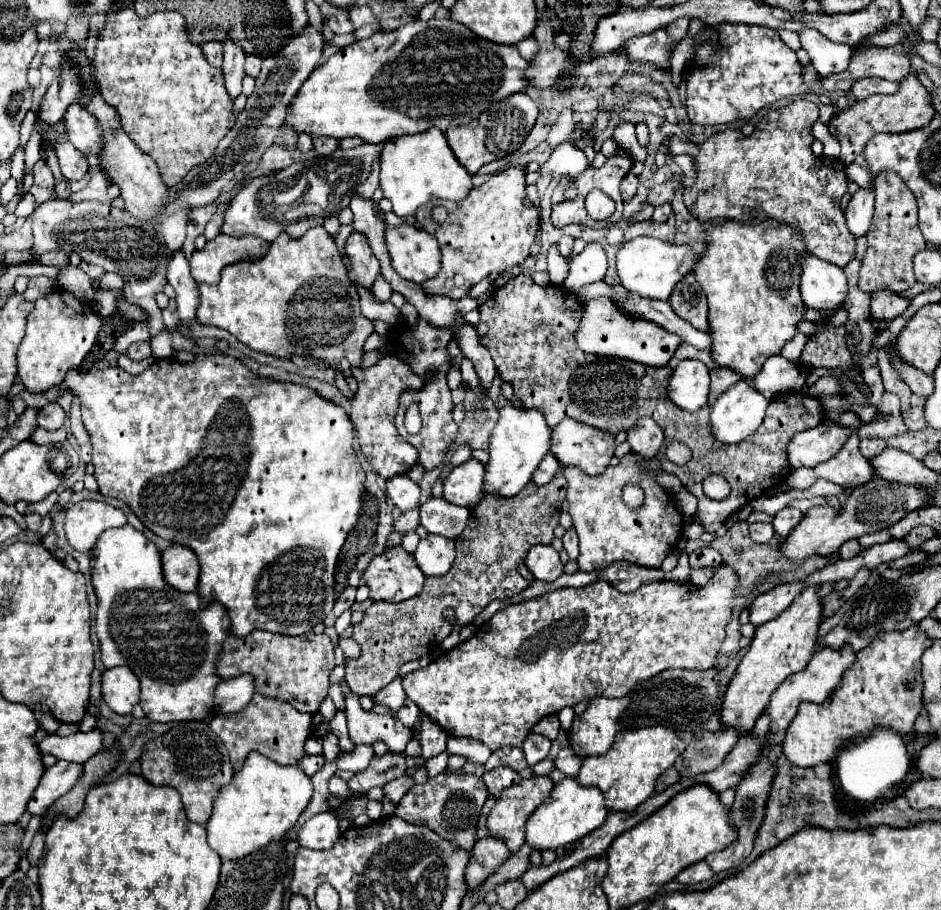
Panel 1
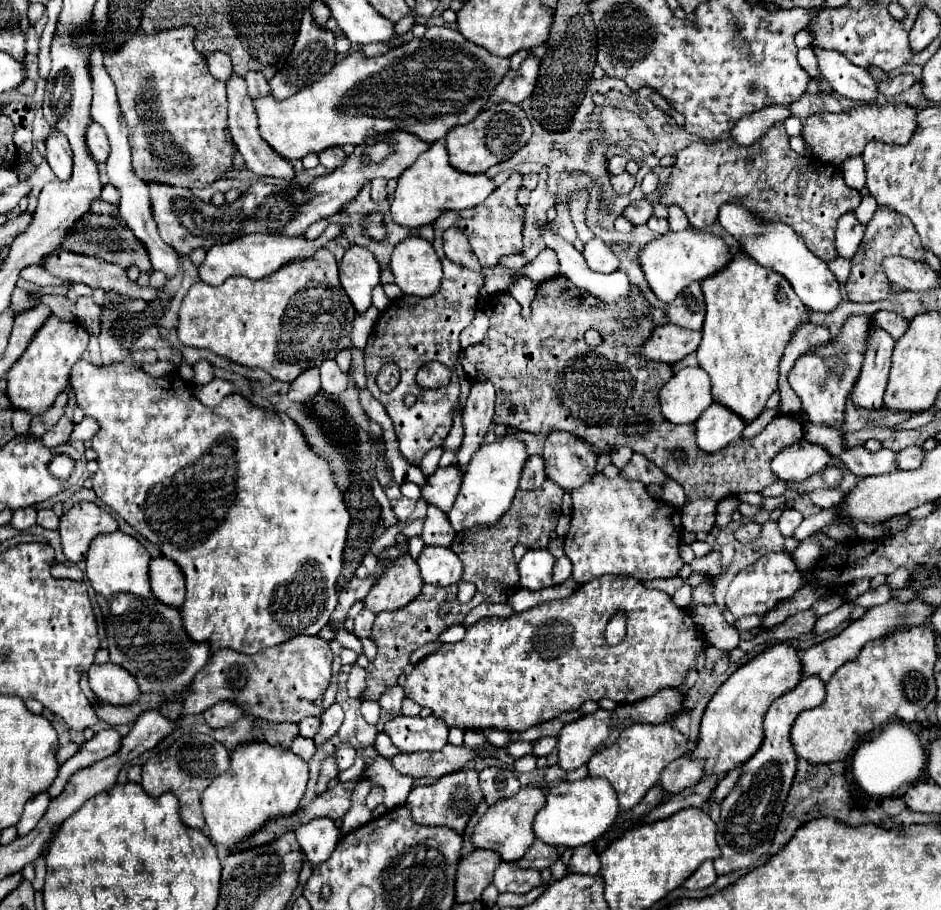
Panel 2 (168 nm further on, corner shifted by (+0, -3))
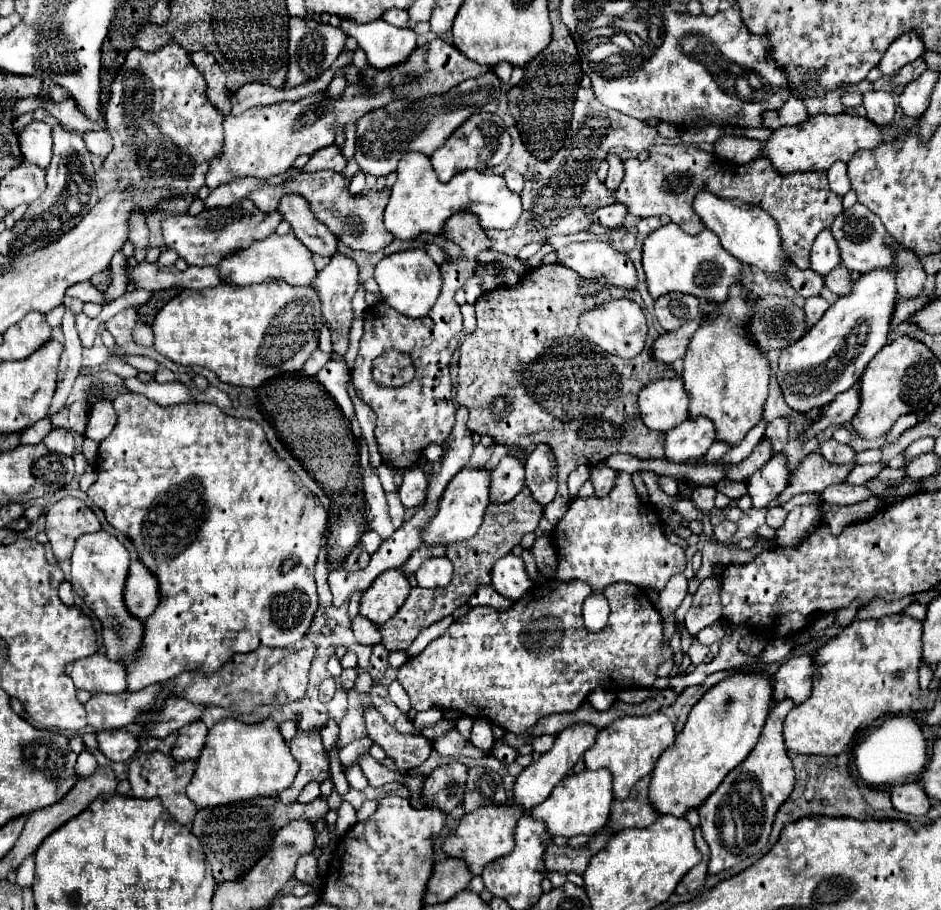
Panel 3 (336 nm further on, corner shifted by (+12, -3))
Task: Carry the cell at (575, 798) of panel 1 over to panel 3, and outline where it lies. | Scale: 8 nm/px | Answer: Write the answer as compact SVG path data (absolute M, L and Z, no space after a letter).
M582 770L580 774L566 776L560 784L554 786L550 796L530 810L530 816L542 820L546 824L546 832L550 836L578 836L578 834L596 834L606 826L612 806L612 774L608 770Z

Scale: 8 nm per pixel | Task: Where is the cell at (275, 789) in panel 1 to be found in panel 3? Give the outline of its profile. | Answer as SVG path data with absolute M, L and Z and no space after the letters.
M226 718L216 722L208 732L210 734L198 758L196 774L186 788L186 794L196 808L228 806L258 796L274 798L294 782L298 762L280 736L274 720L266 720L262 724L244 724L234 718Z

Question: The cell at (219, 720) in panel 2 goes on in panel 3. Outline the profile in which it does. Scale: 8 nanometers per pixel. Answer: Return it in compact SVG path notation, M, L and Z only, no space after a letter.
M202 720L198 722L190 722L188 726L180 728L178 732L178 742L172 750L172 756L176 756L176 760L184 760L184 758L198 758L204 744L206 744L206 736L208 736L208 728Z

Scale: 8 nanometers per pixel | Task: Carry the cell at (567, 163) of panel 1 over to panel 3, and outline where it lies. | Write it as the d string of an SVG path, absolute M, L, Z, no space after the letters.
M408 152L398 162L398 180L392 186L390 202L384 210L384 226L400 240L418 238L420 232L440 234L444 220L454 212L470 210L480 218L486 230L490 228L514 228L522 216L520 194L508 190L506 182L498 174L482 174L476 170L464 170L450 182L440 182L430 158L420 152Z

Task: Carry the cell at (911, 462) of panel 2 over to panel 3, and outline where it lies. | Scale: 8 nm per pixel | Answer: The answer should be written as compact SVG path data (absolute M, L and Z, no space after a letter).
M876 462L876 464L862 464L862 466L856 466L850 474L848 474L848 478L846 478L846 482L848 484L866 484L870 478L874 478L874 476L878 476L880 472L882 472L882 468L884 468L884 464L882 462Z

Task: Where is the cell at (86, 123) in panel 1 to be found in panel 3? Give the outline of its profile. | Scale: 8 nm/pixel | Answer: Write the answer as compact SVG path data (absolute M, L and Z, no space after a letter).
M106 130L84 132L84 144L94 156L100 156L100 158L106 158L112 152L112 138Z

